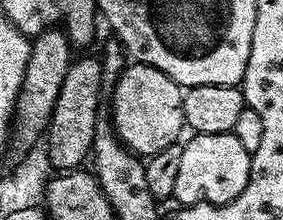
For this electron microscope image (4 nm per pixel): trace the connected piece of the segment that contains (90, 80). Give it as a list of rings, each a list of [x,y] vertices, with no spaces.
[[[77,57],[70,62],[52,115],[47,120],[46,143],[53,171],[75,170],[89,161],[94,144],[94,128],[98,119],[102,117],[100,89],[105,89],[105,86],[104,63],[99,57]]]

